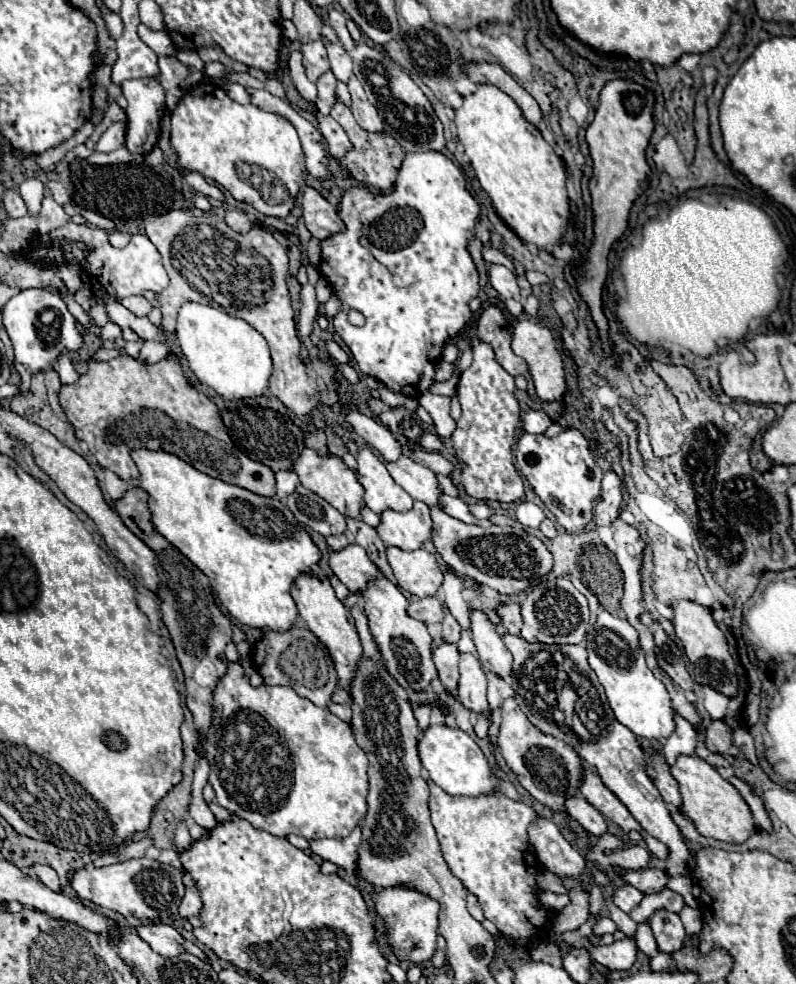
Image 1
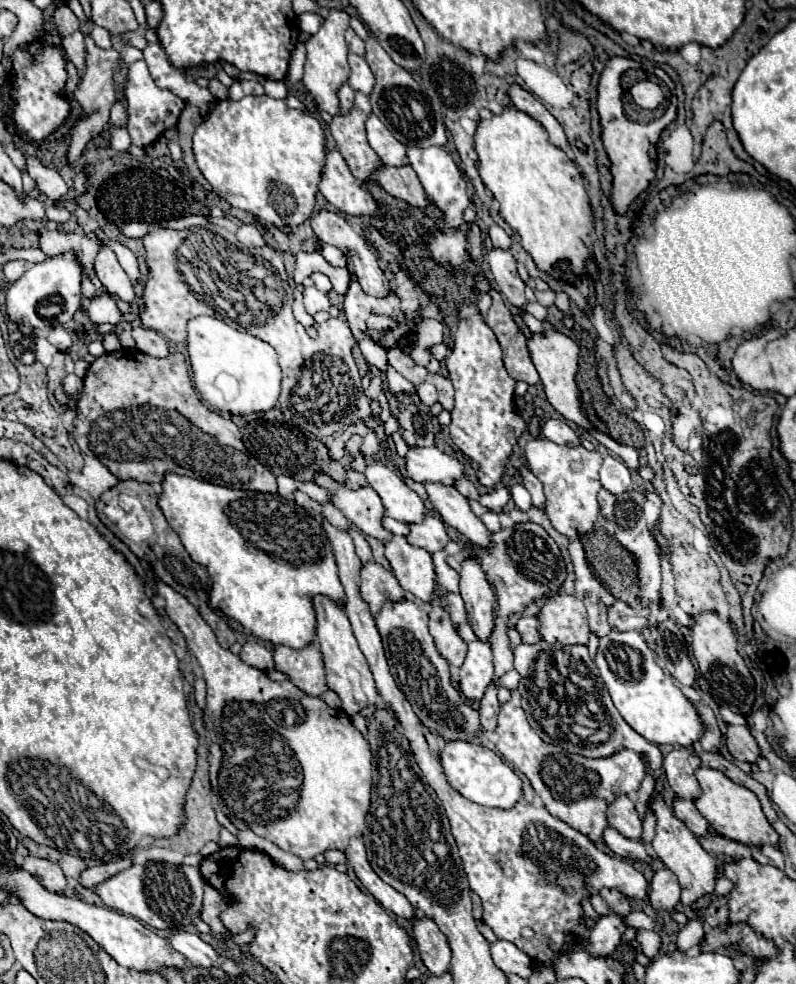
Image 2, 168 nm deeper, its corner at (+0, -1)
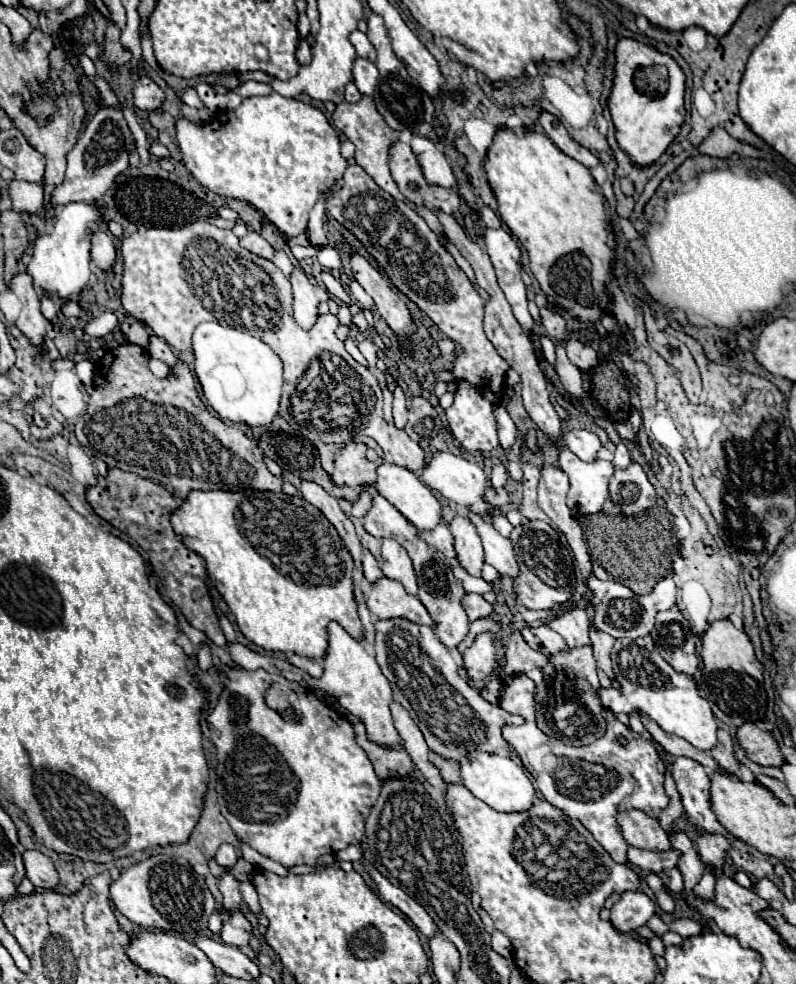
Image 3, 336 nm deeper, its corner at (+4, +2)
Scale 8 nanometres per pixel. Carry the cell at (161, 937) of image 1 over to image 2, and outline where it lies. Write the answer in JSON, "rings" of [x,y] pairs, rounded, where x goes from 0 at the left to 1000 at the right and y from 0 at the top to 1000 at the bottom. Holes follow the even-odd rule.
{"rings":[[[219,947],[209,955],[211,955],[211,959],[221,967],[226,967],[244,982],[264,984],[264,982],[271,980],[271,972],[274,972],[271,965],[264,959],[259,959],[246,949],[239,949],[239,947]]]}

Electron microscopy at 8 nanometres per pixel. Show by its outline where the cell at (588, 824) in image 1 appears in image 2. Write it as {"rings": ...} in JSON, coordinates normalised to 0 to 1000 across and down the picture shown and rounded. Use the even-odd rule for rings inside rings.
{"rings":[[[761,839],[759,841],[759,848],[756,848],[761,860],[776,868],[776,870],[784,870],[784,872],[794,872],[794,874],[807,874],[807,876],[819,876],[819,872],[814,870],[812,862],[807,856],[799,856],[799,854],[791,854],[786,850],[781,850],[776,843],[771,843],[769,839]]]}

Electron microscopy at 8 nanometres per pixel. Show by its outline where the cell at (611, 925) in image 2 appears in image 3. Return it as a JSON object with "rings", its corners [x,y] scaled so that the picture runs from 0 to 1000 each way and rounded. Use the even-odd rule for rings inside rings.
{"rings":[[[786,905],[781,908],[779,916],[769,922],[769,940],[779,946],[796,946],[814,938],[814,934],[822,930],[824,918],[807,905]]]}

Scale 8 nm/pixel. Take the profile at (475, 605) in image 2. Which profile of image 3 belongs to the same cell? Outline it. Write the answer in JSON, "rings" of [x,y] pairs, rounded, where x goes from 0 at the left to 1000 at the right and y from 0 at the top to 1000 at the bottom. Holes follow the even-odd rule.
{"rings":[[[573,523],[565,532],[565,538],[570,544],[570,556],[573,556],[578,574],[590,584],[603,586],[603,580],[608,574],[608,560],[606,560],[606,552],[598,536],[585,523]]]}

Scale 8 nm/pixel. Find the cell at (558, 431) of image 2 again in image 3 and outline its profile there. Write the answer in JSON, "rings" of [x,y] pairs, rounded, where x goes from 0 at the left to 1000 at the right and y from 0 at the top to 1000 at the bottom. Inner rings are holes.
{"rings":[[[716,436],[709,440],[709,448],[711,454],[726,462],[731,468],[749,468],[751,458],[756,454],[754,446],[749,444],[749,440],[741,438],[731,438],[731,436]]]}

